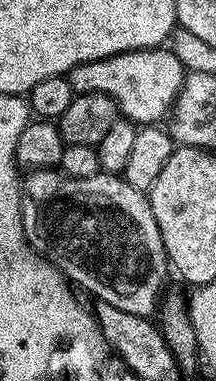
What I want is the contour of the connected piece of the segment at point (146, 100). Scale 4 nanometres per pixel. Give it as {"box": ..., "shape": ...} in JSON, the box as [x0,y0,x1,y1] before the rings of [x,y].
{"box":[68,46,187,125],"shape":[[[164,46],[148,47],[142,51],[128,51],[111,57],[103,57],[99,61],[87,61],[83,65],[75,65],[68,73],[69,84],[74,95],[83,93],[103,93],[115,101],[118,112],[130,121],[138,121],[145,125],[157,125],[173,110],[179,89],[183,85],[187,72],[184,65],[175,57],[175,53]]]}

